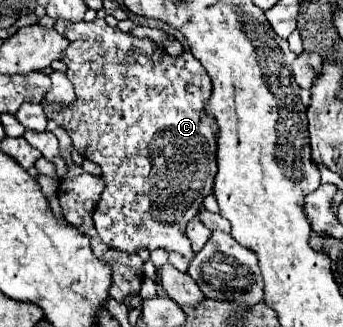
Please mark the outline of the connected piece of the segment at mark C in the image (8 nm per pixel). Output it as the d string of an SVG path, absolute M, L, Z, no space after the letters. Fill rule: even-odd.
M57 20L55 22L55 30L59 34L63 34L67 40L69 40L69 46L63 50L63 56L61 56L61 62L65 62L67 66L67 78L71 80L73 88L75 88L75 102L69 104L69 106L55 106L55 104L45 104L43 110L45 110L45 116L49 120L53 120L57 126L65 128L67 134L71 136L73 140L73 146L75 150L101 166L103 174L101 178L105 180L105 190L101 194L101 202L97 204L97 210L95 210L95 230L99 234L99 238L109 246L109 248L115 248L115 250L123 250L123 252L129 252L129 254L135 254L137 250L141 248L147 248L147 250L157 250L157 248L163 248L167 252L179 252L183 254L187 260L191 260L193 250L191 250L191 244L185 236L185 226L187 222L199 212L201 204L203 204L203 198L209 196L213 192L213 178L215 178L215 172L217 172L217 132L215 132L215 120L205 116L205 102L209 100L211 96L211 80L205 72L205 68L199 64L199 60L187 50L183 48L183 54L181 56L169 56L167 52L163 52L161 48L157 48L151 40L147 38L135 38L127 32L121 32L119 28L111 28L107 26L105 20L93 20L93 22L77 22L77 24L71 24L67 20Z

